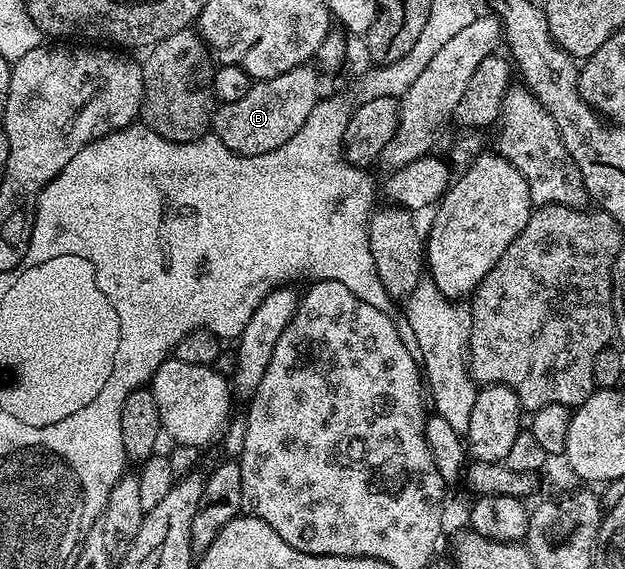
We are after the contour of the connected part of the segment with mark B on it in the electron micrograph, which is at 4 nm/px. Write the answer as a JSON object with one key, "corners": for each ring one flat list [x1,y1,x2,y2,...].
{"corners":[[304,64,289,72,281,72,281,76,252,81,249,92,241,96,241,100,216,105,210,124,214,137,220,138,233,152,245,156,281,148,281,144,288,142,305,120,309,120,309,112,313,112,321,97,319,74,313,67]]}

